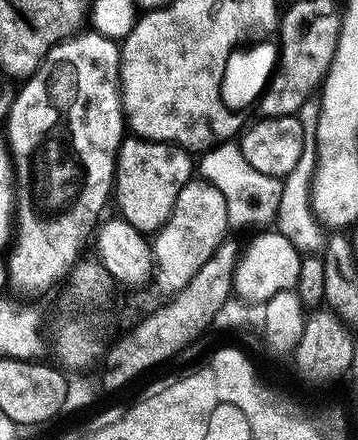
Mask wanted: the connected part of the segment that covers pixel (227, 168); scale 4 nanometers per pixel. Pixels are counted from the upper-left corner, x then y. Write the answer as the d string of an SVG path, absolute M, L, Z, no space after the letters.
M235 142L216 143L200 156L203 157L200 160L198 157L197 160L198 175L217 186L217 190L221 190L221 198L225 198L228 229L258 229L260 226L270 225L276 219L283 188L283 180L280 177L263 174L258 168L251 166L249 158Z

